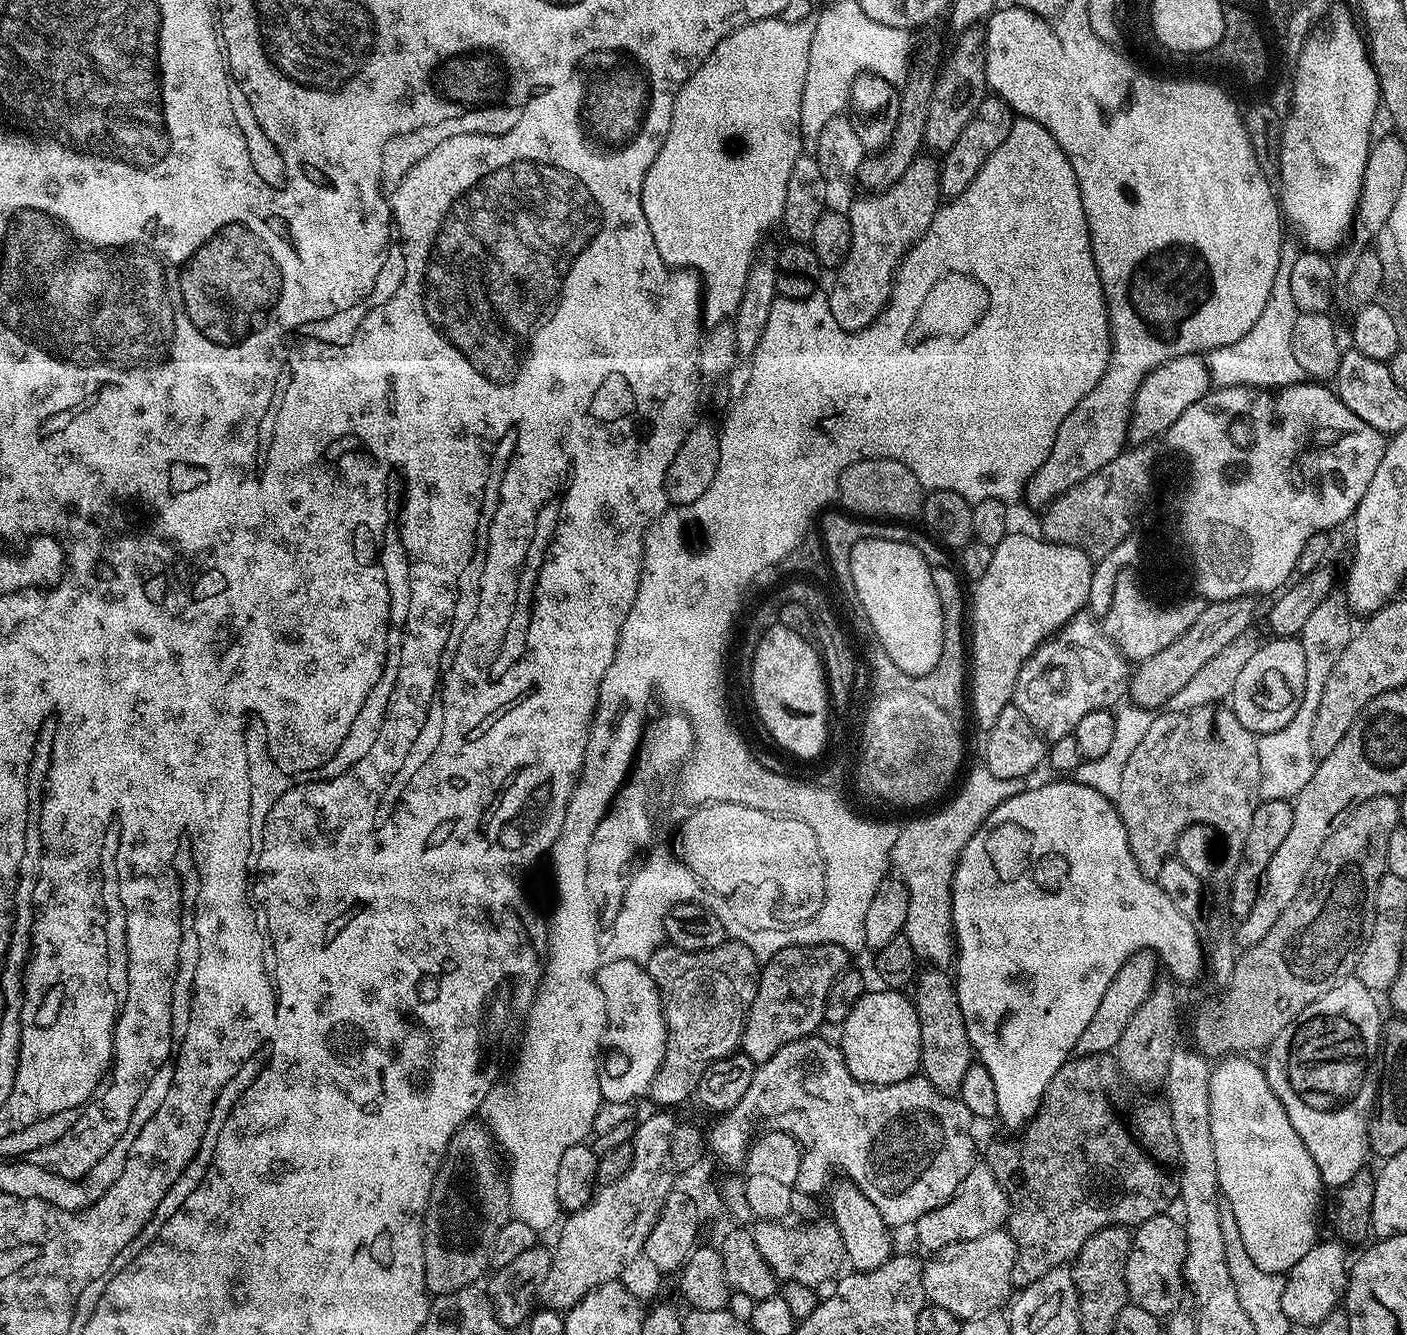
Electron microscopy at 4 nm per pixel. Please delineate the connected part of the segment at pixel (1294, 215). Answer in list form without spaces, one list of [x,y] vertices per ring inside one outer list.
[[[1340,12],[1328,24],[1328,36],[1319,34],[1310,41],[1306,58],[1302,62],[1299,78],[1294,81],[1294,110],[1282,124],[1278,145],[1280,169],[1278,173],[1278,203],[1283,219],[1292,223],[1300,235],[1305,249],[1332,254],[1345,243],[1352,230],[1368,150],[1374,143],[1372,123],[1376,111],[1382,108],[1380,87],[1365,37],[1356,29],[1356,24]]]

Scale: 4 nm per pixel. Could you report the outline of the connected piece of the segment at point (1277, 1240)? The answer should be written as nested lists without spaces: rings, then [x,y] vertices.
[[[1232,1054],[1227,1058],[1221,1059],[1220,1064],[1211,1069],[1208,1077],[1208,1090],[1210,1092],[1210,1138],[1214,1138],[1214,1162],[1218,1170],[1218,1183],[1220,1183],[1220,1194],[1223,1203],[1234,1210],[1234,1218],[1238,1222],[1238,1234],[1242,1234],[1242,1246],[1246,1246],[1246,1254],[1250,1254],[1250,1262],[1258,1266],[1258,1270],[1266,1270],[1277,1274],[1287,1274],[1291,1271],[1296,1262],[1305,1257],[1306,1252],[1310,1250],[1318,1241],[1316,1235],[1316,1219],[1320,1216],[1320,1175],[1318,1166],[1314,1166],[1314,1158],[1310,1158],[1310,1150],[1306,1150],[1306,1142],[1298,1138],[1298,1130],[1290,1126],[1290,1118],[1286,1118],[1286,1110],[1282,1102],[1270,1090],[1268,1079],[1264,1073],[1263,1067],[1259,1063],[1251,1064],[1251,1059],[1245,1058],[1240,1054]]]

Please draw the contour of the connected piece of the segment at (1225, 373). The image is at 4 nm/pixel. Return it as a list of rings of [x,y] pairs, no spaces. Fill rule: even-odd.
[[[1278,280],[1272,287],[1272,296],[1266,298],[1266,306],[1262,310],[1262,314],[1258,318],[1258,322],[1254,322],[1254,326],[1250,326],[1250,330],[1242,338],[1238,338],[1238,342],[1234,342],[1230,346],[1222,346],[1221,348],[1213,348],[1206,356],[1206,367],[1208,375],[1212,378],[1213,385],[1221,388],[1267,388],[1269,390],[1279,390],[1281,388],[1288,388],[1292,384],[1301,383],[1305,379],[1302,366],[1298,366],[1298,361],[1294,358],[1294,350],[1290,350],[1290,333],[1294,331],[1294,322],[1296,321],[1298,310],[1294,306],[1294,294],[1288,292],[1288,286],[1285,281]]]

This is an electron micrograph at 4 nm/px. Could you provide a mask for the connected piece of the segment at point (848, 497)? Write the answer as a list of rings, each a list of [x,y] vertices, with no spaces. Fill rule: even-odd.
[[[859,460],[840,476],[838,504],[857,518],[879,518],[887,522],[904,522],[924,507],[925,489],[902,462],[893,460]]]

